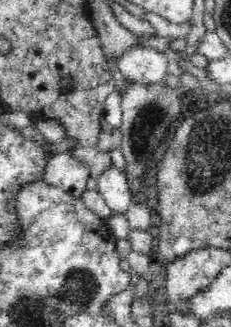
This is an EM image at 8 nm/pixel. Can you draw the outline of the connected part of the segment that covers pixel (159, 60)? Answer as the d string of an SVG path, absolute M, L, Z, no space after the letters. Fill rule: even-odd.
M148 47L132 48L118 60L122 75L134 83L155 86L169 74L169 63L166 56Z

